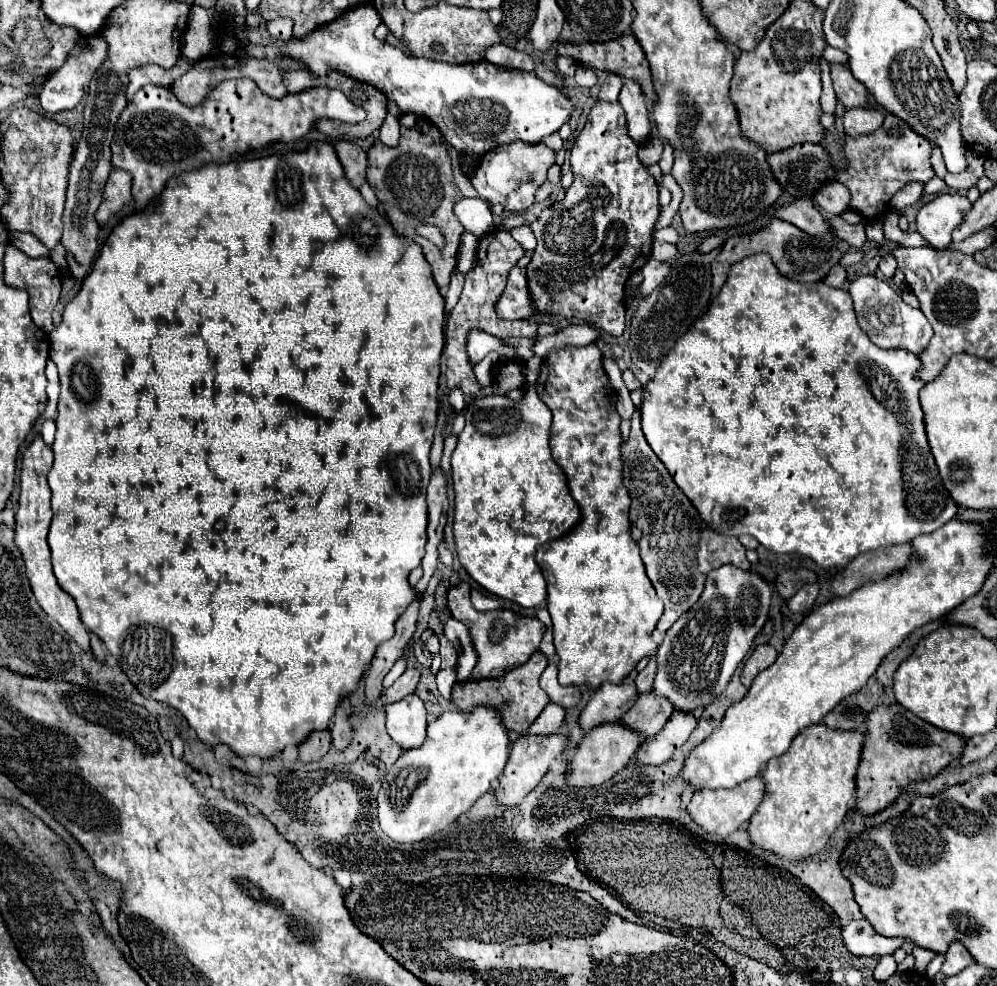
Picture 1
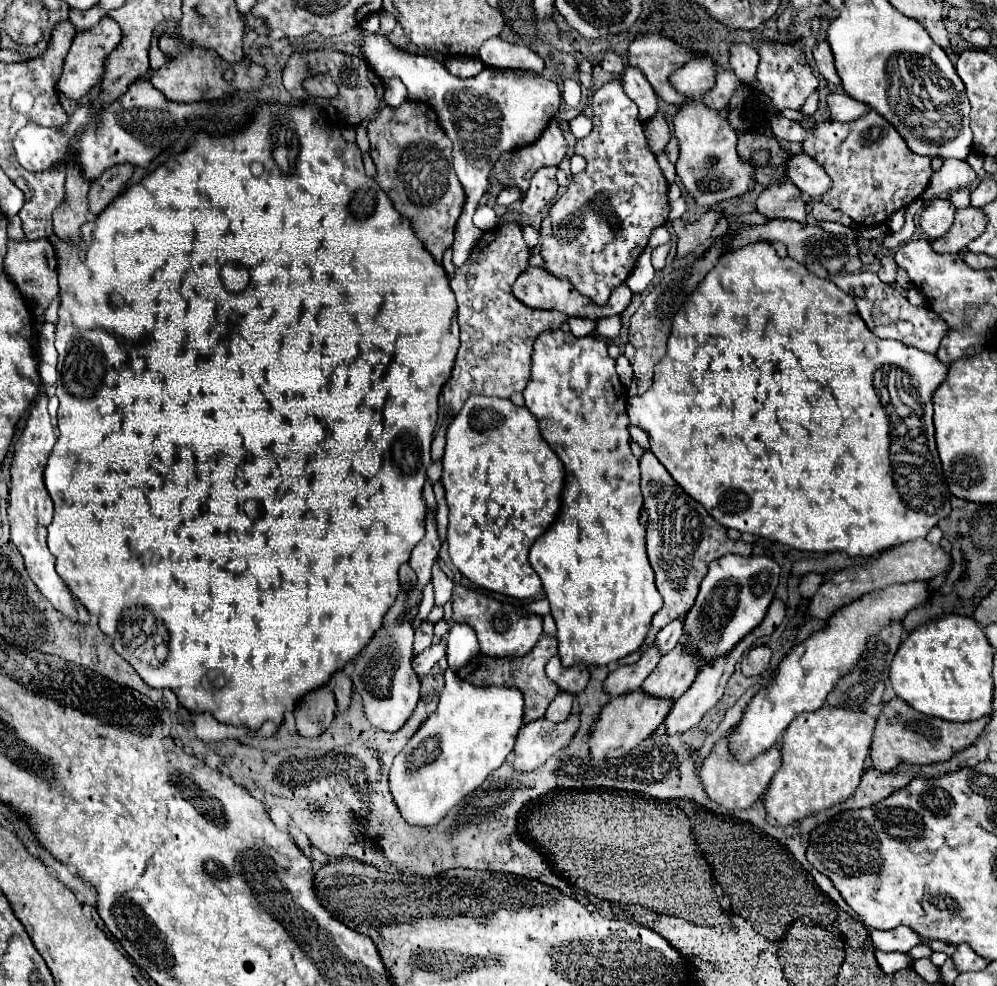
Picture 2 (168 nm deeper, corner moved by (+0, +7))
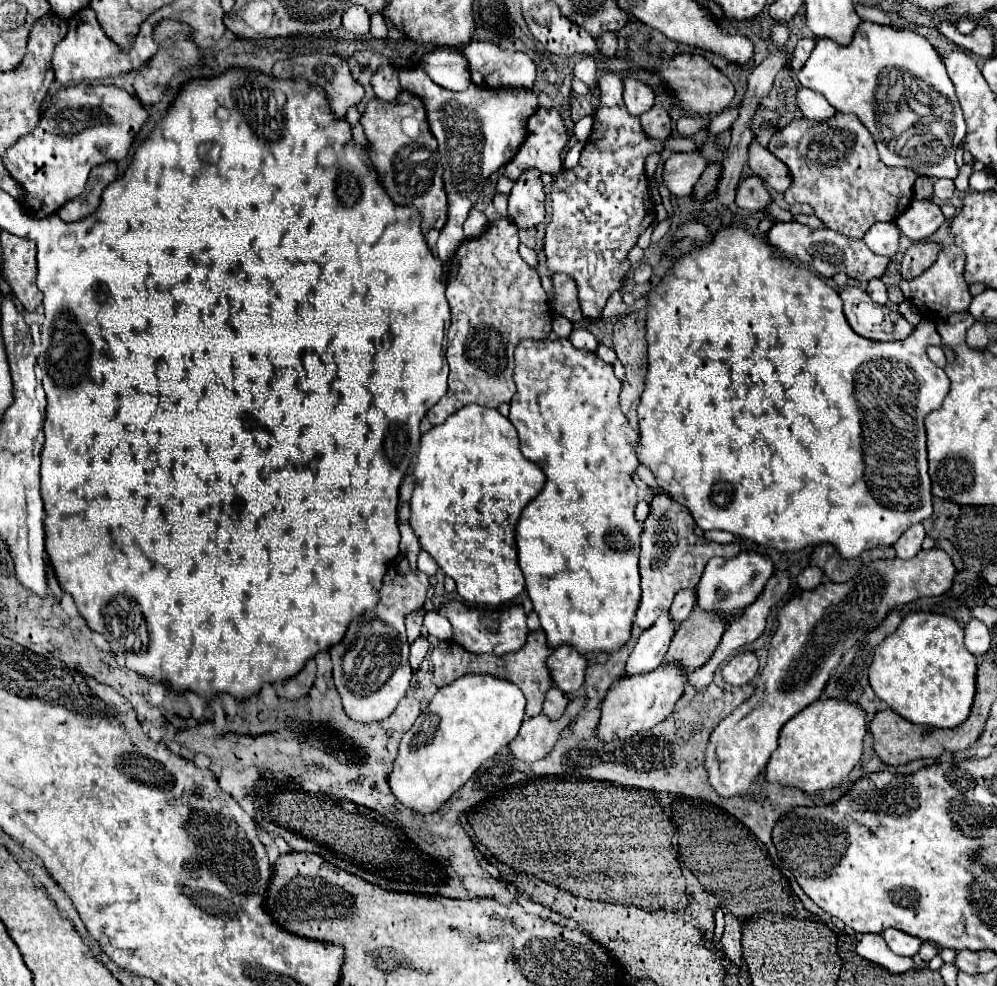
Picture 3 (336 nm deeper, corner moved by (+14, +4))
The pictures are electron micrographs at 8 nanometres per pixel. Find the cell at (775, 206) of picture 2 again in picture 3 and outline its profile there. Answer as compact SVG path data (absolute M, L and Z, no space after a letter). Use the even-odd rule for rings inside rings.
M752 175L740 183L736 191L736 203L748 213L764 213L772 205L772 195L768 193L764 181Z

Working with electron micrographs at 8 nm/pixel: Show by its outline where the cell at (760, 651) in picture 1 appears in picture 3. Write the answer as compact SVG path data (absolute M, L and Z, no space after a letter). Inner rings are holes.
M746 651L746 653L738 653L734 655L724 667L722 667L722 677L726 683L734 683L734 685L746 685L754 679L758 671L758 659L754 653Z

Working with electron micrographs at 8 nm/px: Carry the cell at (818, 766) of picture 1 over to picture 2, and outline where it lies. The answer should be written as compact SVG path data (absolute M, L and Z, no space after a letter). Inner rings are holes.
M824 704L816 712L806 712L798 716L786 728L782 736L782 766L774 774L770 788L764 796L768 822L774 826L788 826L794 820L802 820L808 814L820 812L824 808L830 808L850 798L864 774L864 762L870 750L874 726L876 726L876 718L872 718L866 712L850 712L846 708L828 708L828 704Z

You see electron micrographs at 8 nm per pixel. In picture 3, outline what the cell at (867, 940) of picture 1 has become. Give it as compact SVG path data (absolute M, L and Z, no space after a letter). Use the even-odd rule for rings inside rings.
M886 929L886 931L882 933L882 937L884 937L888 949L890 949L892 953L896 953L896 955L912 957L912 955L918 953L918 949L920 949L920 945L922 945L920 939L908 935L908 933L904 933L904 931L898 931L898 929Z

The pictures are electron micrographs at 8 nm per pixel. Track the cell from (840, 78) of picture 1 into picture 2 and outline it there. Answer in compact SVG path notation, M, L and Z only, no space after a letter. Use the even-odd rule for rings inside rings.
M820 40L816 44L816 48L812 50L814 54L814 60L816 60L816 66L818 66L818 72L830 82L830 84L840 84L840 76L836 74L836 68L834 68L834 56L832 56L832 50L828 46L826 40Z

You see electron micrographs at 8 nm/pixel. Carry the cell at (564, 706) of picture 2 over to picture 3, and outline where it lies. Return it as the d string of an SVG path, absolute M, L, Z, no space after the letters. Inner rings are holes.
M550 687L546 693L546 701L544 701L544 709L542 713L550 719L560 719L560 715L564 713L568 705L568 697L566 693L562 693L558 687Z

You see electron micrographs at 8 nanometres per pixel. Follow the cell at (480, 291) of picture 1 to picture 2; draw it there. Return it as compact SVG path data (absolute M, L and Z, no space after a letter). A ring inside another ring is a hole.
M506 222L492 232L486 232L478 240L476 248L470 252L470 258L460 268L454 270L450 278L450 288L456 294L456 302L458 302L458 324L460 324L462 344L456 356L452 378L446 382L442 390L442 402L448 416L456 416L462 410L464 402L476 394L510 398L514 392L524 392L530 380L530 360L532 360L532 352L534 352L532 346L536 336L546 330L558 330L568 320L566 314L556 310L530 308L518 302L518 298L512 294L512 284L528 268L528 260L530 260L530 248L524 242L522 226L516 222Z

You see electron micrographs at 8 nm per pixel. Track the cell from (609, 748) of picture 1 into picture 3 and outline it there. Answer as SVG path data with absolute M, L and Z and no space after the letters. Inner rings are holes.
M662 665L644 675L622 677L610 687L610 691L602 701L602 707L600 707L602 715L596 729L598 739L604 743L614 739L628 739L648 731L652 725L658 725L672 713L676 701L684 693L684 687L686 687L686 675L680 671L678 665Z

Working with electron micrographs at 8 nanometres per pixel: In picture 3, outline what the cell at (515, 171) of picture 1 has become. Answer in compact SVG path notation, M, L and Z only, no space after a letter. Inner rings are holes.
M538 109L530 119L528 119L528 137L524 141L524 145L518 149L516 157L504 165L504 175L512 181L516 181L524 171L532 169L532 167L540 167L542 173L558 173L562 169L562 159L560 159L560 151L564 149L564 145L568 143L568 131L564 129L562 117L556 109Z

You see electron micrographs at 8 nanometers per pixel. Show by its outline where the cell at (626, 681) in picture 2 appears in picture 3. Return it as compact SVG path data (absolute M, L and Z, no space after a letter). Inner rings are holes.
M664 613L650 629L642 631L642 635L638 637L626 661L624 675L630 677L630 675L642 675L654 671L662 663L672 635L674 635L674 623L670 621L670 615Z

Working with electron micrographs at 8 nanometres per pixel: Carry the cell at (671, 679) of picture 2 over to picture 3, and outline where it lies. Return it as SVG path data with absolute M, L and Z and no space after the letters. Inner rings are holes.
M694 607L690 617L674 633L662 665L674 663L686 673L690 669L694 671L696 667L702 667L712 657L724 627L724 619L718 615L704 615L698 607Z

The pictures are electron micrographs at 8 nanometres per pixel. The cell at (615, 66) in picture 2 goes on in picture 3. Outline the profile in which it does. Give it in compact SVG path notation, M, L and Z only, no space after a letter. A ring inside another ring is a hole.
M606 33L606 35L600 35L600 39L596 39L596 41L598 41L598 51L600 51L600 57L610 59L610 57L616 53L616 47L618 47L618 43L616 43L616 33Z

